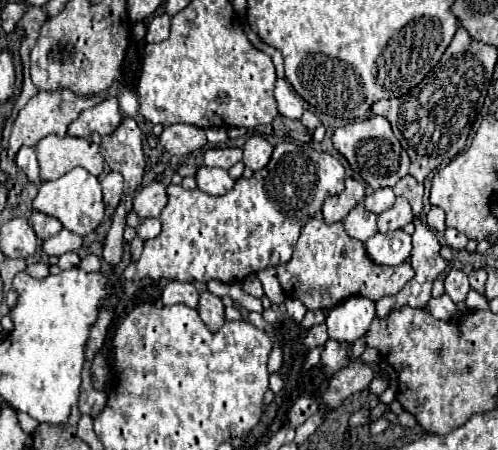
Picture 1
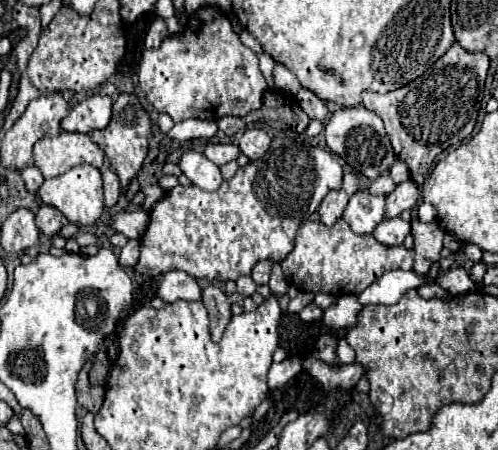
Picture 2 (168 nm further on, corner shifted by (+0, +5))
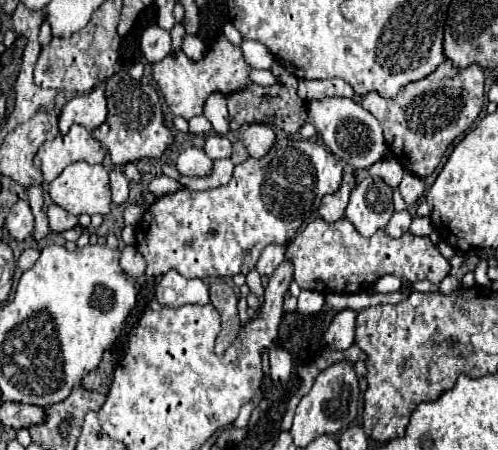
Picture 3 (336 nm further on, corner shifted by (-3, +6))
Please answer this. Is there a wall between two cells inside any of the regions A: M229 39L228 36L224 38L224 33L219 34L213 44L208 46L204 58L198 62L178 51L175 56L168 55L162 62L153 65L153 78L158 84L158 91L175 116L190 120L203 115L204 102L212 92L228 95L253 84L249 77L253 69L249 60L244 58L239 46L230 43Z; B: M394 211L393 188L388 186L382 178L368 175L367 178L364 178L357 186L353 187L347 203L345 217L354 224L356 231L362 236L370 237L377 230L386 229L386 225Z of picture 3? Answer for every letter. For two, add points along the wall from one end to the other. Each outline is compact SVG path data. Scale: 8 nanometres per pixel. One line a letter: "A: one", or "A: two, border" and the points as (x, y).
A: one
B: one

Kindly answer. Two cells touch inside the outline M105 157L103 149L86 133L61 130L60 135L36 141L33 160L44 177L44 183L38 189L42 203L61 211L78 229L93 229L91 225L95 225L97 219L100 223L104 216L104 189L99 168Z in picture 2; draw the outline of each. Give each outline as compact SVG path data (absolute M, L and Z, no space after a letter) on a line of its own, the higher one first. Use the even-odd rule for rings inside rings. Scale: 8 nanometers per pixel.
M63 130L55 137L39 139L33 148L34 164L44 179L62 175L82 163L100 168L105 157L103 149L91 140L90 134Z
M87 163L75 165L62 175L52 179L44 179L38 189L39 197L44 205L55 207L61 211L69 222L76 225L78 229L93 229L91 225L99 223L104 216L104 189L102 184L102 173L99 168L93 167Z

